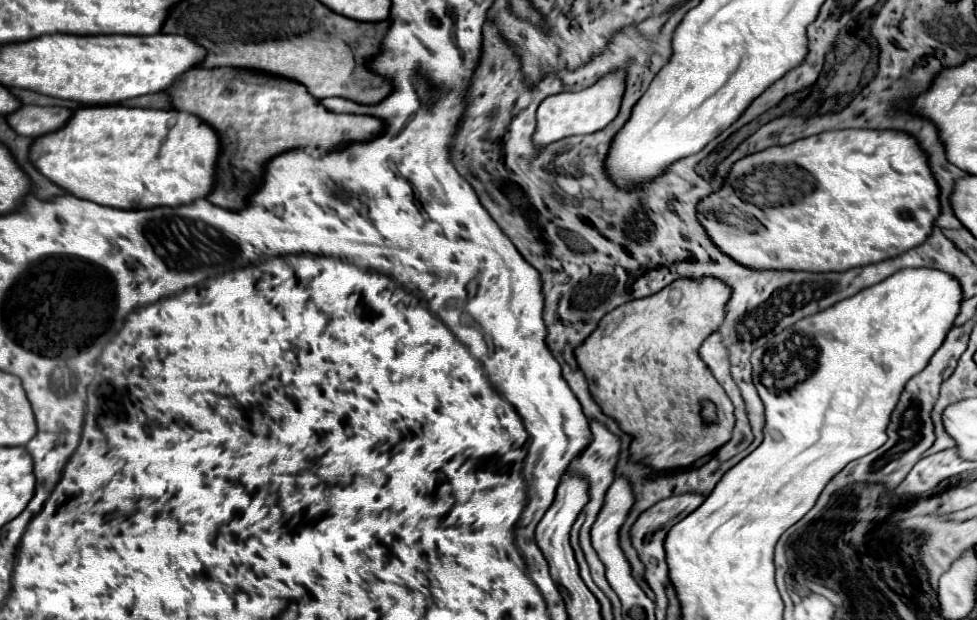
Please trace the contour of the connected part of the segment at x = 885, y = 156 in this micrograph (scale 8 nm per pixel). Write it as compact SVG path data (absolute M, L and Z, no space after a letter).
M845 129L845 131L827 131L819 135L811 135L799 139L789 145L779 145L771 149L763 149L759 153L751 153L739 159L729 175L723 181L723 187L707 197L703 197L697 205L697 219L705 229L707 237L723 251L727 257L735 259L735 263L743 267L753 267L753 271L763 269L779 269L779 271L813 271L813 273L829 273L829 271L847 271L851 267L863 267L871 263L879 263L883 259L901 255L917 245L921 245L933 229L933 223L939 215L939 187L933 179L933 173L927 165L927 155L923 155L919 143L911 139L911 135L901 131L873 131L873 129Z

